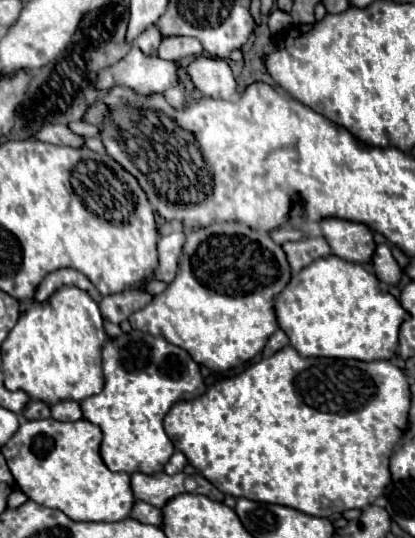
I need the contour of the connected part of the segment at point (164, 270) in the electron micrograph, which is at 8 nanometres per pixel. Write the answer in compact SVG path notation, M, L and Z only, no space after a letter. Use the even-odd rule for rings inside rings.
M175 230L167 236L159 238L159 268L155 270L155 278L163 280L163 282L171 282L177 274L177 260L183 248L183 240L185 234L181 230Z

